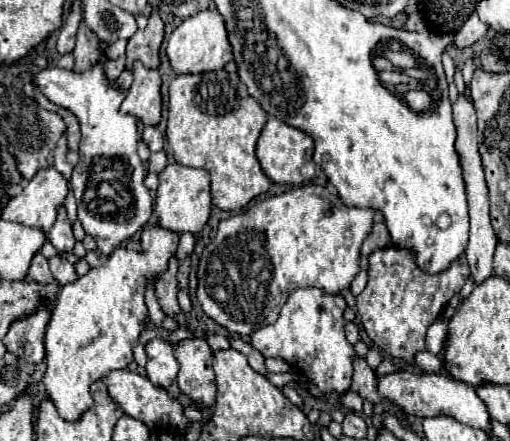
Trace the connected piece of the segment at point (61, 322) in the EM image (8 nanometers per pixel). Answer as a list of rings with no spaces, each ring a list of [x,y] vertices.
[[[145,227],[141,233],[141,247],[143,253],[127,251],[123,247],[115,249],[111,257],[105,259],[105,263],[97,269],[91,269],[87,275],[79,277],[71,285],[61,287],[59,297],[51,311],[51,321],[45,331],[45,363],[47,371],[43,375],[43,387],[47,393],[47,399],[53,401],[57,407],[57,413],[67,421],[79,421],[85,411],[93,407],[93,395],[89,387],[101,379],[107,377],[111,371],[125,369],[133,361],[133,345],[137,343],[139,333],[145,329],[143,319],[147,317],[145,307],[145,281],[151,277],[155,279],[163,269],[167,269],[169,257],[175,253],[179,241],[179,233],[165,231],[161,227]]]

